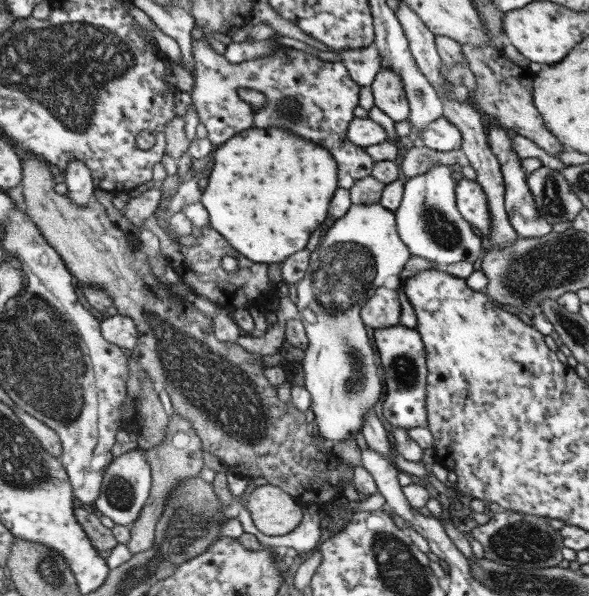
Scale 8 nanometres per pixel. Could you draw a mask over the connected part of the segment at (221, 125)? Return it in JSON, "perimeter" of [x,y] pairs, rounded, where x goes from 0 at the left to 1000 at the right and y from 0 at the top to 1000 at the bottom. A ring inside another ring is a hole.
{"perimeter":[[[326,64],[326,94],[329,96],[328,148],[321,153],[324,180],[331,181],[338,205],[350,216],[350,232],[363,245],[392,233],[406,220],[426,213],[479,213],[489,216],[530,240],[553,248],[572,273],[572,314],[593,319],[610,300],[628,295],[633,267],[616,252],[616,247],[598,243],[587,233],[587,218],[603,196],[598,183],[608,176],[610,143],[601,139],[581,109],[581,104],[553,104],[521,87],[487,81],[467,67],[460,86],[448,96],[423,99],[407,106],[390,106],[379,92],[368,91],[351,72]],[[407,146],[433,149],[452,163],[445,181],[430,185],[421,174],[404,164],[401,151]]]}

